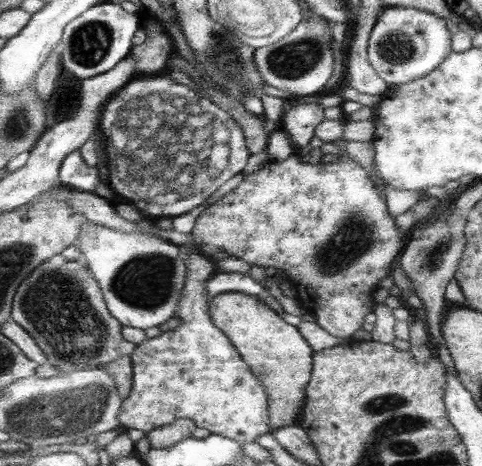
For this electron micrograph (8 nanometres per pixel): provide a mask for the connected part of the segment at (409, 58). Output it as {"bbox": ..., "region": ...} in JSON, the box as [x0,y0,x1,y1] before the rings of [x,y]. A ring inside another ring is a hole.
{"bbox":[369,7,454,85],"region":[[[385,7],[371,31],[369,62],[387,85],[405,85],[437,71],[454,51],[453,35],[447,19],[425,9],[413,7]]]}

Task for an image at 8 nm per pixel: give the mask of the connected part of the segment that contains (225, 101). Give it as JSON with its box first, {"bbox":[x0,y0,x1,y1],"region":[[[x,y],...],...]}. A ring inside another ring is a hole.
{"bbox":[95,74,250,218],"region":[[[155,74],[151,77],[136,78],[130,84],[127,84],[119,94],[115,95],[103,108],[103,116],[101,116],[101,124],[95,130],[95,145],[97,146],[97,154],[99,154],[99,164],[95,166],[99,170],[99,179],[113,194],[128,199],[128,202],[135,204],[141,212],[151,214],[151,216],[163,216],[163,218],[173,218],[183,216],[187,212],[191,212],[193,208],[205,204],[225,182],[229,182],[233,176],[242,173],[248,166],[250,159],[249,148],[247,148],[247,140],[245,140],[245,132],[243,127],[233,119],[233,116],[227,112],[229,106],[233,106],[233,99],[224,95],[221,90],[216,88],[207,88],[205,92],[195,92],[193,88],[175,82],[173,78],[169,78],[168,74]]]}

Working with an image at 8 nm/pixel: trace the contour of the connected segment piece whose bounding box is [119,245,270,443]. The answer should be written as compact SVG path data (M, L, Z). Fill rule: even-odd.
M193 245L189 246L188 278L184 296L176 317L180 325L172 331L165 331L158 337L144 340L132 354L134 365L134 387L131 396L123 398L120 421L127 429L146 433L173 424L176 420L194 420L199 428L206 428L212 434L226 436L240 443L257 441L270 432L269 395L263 381L249 368L242 354L232 340L213 322L210 315L210 294L208 282L218 273L213 258L203 254Z

